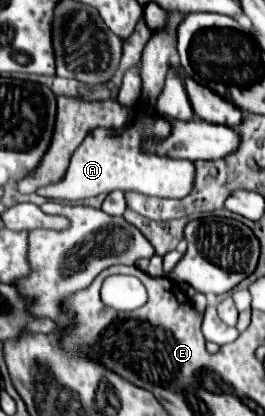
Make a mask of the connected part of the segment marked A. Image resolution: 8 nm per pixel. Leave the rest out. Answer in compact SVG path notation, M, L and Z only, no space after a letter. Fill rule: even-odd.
M136 105L134 119L124 127L122 135L108 131L108 129L94 129L88 133L88 137L82 141L82 145L74 151L70 165L64 173L64 177L56 183L40 187L36 193L46 199L88 199L96 197L100 193L112 193L116 189L120 191L138 191L144 195L154 197L172 197L182 199L192 191L194 183L194 163L186 159L170 159L170 157L158 157L154 153L144 153L140 149L140 143L144 137L160 137L164 139L170 135L170 123L166 123L162 117L152 117L154 111L144 109L144 105Z

